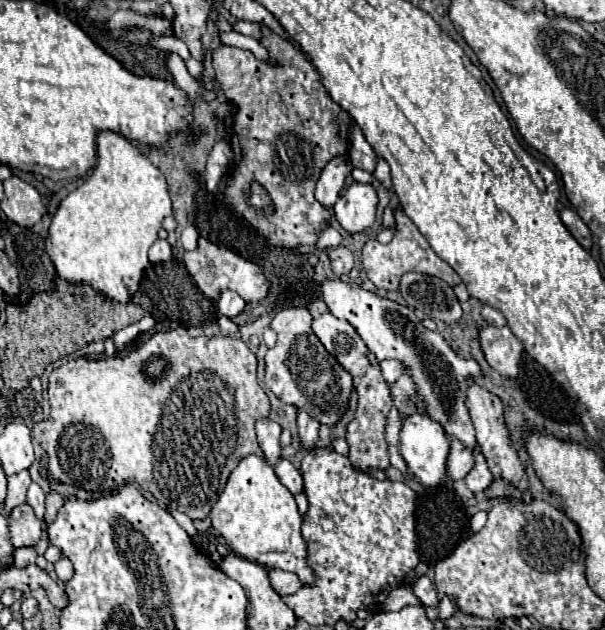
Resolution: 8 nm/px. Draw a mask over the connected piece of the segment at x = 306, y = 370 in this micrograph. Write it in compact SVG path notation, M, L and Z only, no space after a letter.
M289 307L275 315L271 327L277 333L277 343L265 355L265 385L281 401L307 409L321 425L335 425L353 391L351 375L323 349L323 343L311 331L311 319L307 307Z

